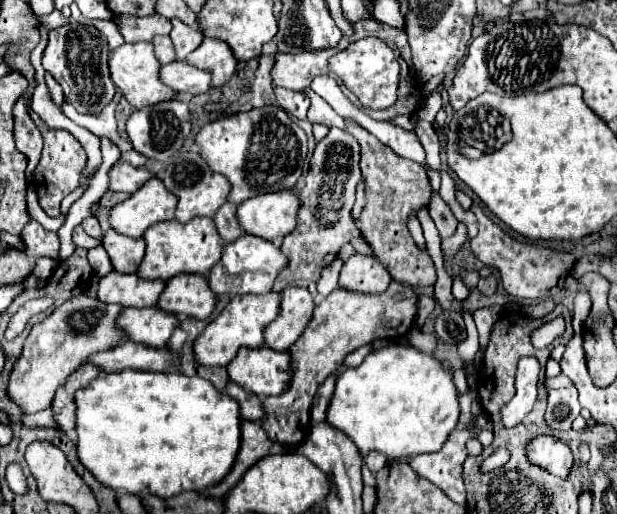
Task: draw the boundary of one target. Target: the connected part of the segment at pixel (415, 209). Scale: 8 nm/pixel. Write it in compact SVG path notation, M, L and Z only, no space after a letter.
M345 121L347 131L355 135L361 145L361 173L365 179L365 211L361 219L355 219L361 237L369 243L373 253L389 267L391 277L399 283L405 283L415 289L433 287L437 281L437 271L431 255L425 249L419 249L415 239L407 229L411 215L417 215L423 207L429 205L431 183L421 165L399 157L391 147L383 145L375 135L365 131L355 121Z

